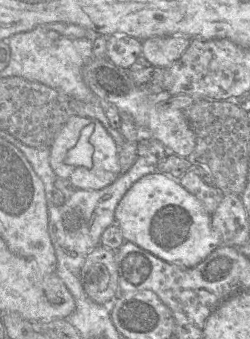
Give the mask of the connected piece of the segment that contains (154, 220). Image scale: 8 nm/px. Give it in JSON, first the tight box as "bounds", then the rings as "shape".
{"bounds":[114,172,222,266],"shape":[[[161,172],[137,180],[118,203],[114,216],[124,241],[180,266],[196,266],[222,244],[219,234],[212,228],[211,215],[202,203],[178,179]]]}

